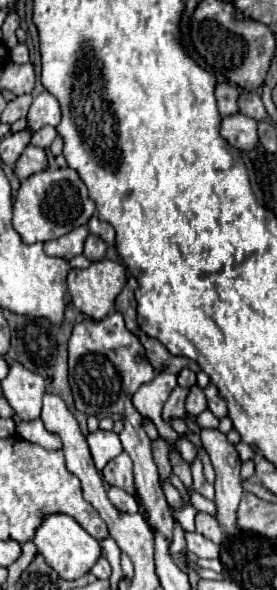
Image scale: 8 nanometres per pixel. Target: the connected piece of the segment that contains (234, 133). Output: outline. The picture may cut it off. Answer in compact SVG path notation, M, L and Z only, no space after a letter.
M242 114L226 116L220 134L238 150L252 150L258 146L258 122Z

